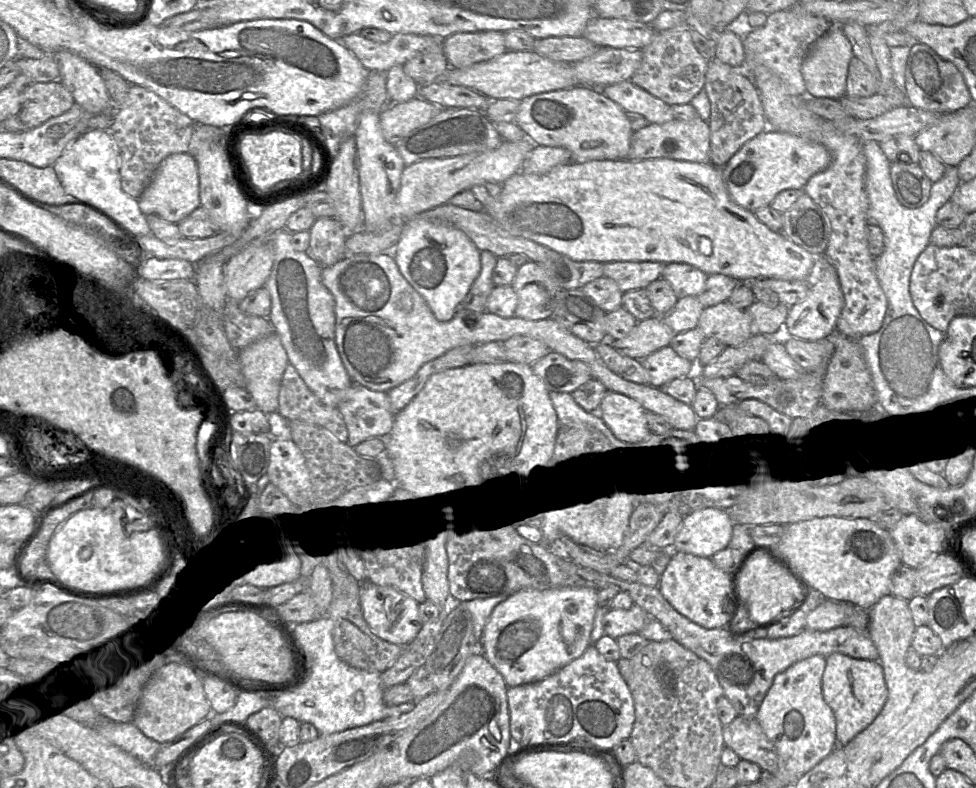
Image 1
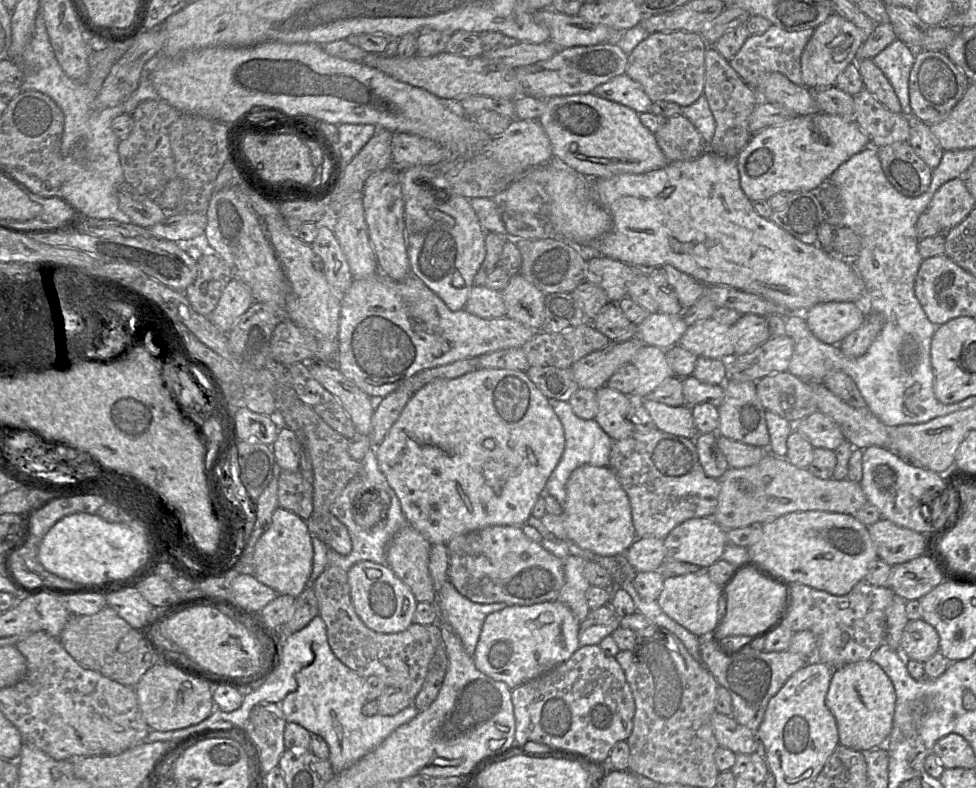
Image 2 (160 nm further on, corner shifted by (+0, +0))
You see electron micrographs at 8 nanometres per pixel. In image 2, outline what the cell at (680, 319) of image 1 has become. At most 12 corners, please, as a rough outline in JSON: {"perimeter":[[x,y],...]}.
{"perimeter":[[649,313],[635,325],[644,345],[667,350],[687,328],[681,316]]}

